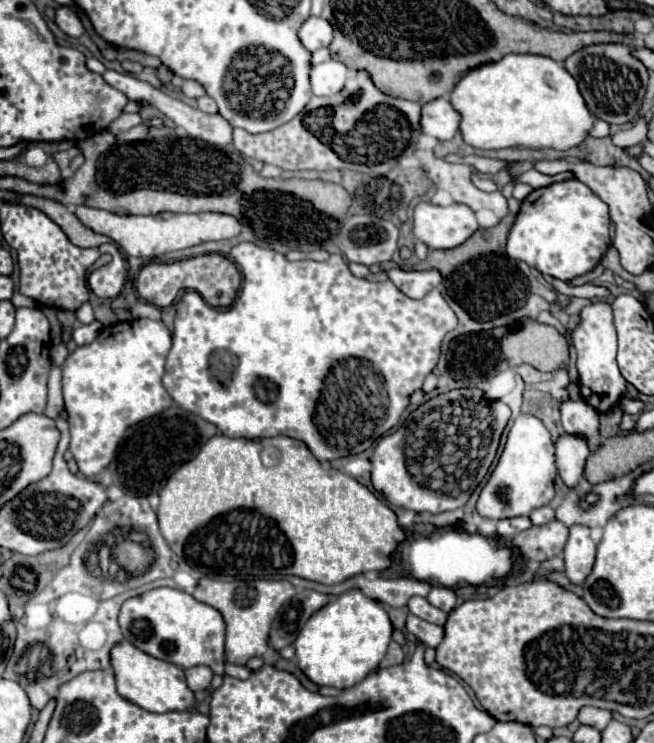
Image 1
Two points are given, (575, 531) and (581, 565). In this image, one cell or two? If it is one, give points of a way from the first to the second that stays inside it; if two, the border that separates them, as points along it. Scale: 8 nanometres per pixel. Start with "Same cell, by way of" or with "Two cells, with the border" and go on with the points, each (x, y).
Same cell, by way of (572, 545)

